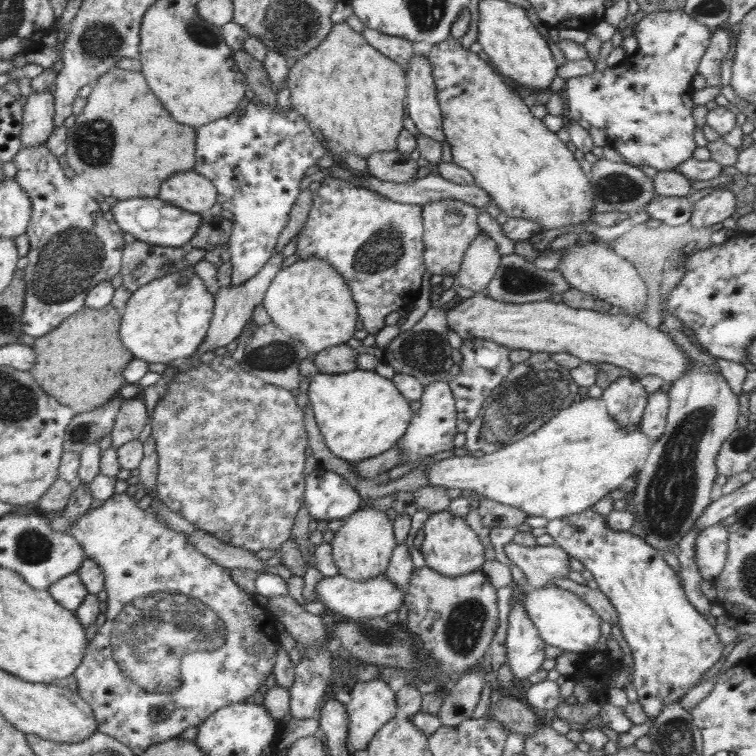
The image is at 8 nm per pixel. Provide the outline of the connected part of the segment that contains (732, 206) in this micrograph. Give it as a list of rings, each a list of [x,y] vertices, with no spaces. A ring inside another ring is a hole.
[[[729,188],[712,191],[692,205],[689,222],[700,228],[723,222],[736,212],[736,199]]]

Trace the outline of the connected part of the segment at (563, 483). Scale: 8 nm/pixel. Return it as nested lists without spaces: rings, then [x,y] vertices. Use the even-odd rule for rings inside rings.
[[[602,398],[582,399],[568,408],[554,414],[532,434],[496,452],[483,455],[455,456],[436,461],[428,467],[428,480],[432,486],[474,490],[482,497],[526,513],[527,517],[537,516],[550,520],[563,518],[592,508],[610,491],[618,488],[622,481],[638,475],[646,462],[653,441],[639,429],[626,428],[614,420],[605,408]]]

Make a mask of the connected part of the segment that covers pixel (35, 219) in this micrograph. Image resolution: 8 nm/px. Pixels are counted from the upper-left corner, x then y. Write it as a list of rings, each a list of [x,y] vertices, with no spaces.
[[[45,142],[32,148],[21,148],[11,161],[18,169],[14,181],[26,191],[32,203],[31,219],[25,232],[30,250],[27,254],[29,263],[23,269],[27,287],[21,331],[28,336],[41,337],[79,312],[85,306],[85,298],[91,288],[100,282],[111,281],[120,272],[122,251],[129,237],[114,220],[108,221],[102,217],[100,206],[86,192],[72,188],[57,156],[48,150]]]

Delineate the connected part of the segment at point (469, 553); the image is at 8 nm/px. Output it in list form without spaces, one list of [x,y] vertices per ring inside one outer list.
[[[450,511],[432,513],[424,523],[422,556],[425,566],[442,576],[458,577],[479,571],[485,562],[485,550],[476,532],[466,524],[464,517],[454,516]]]

